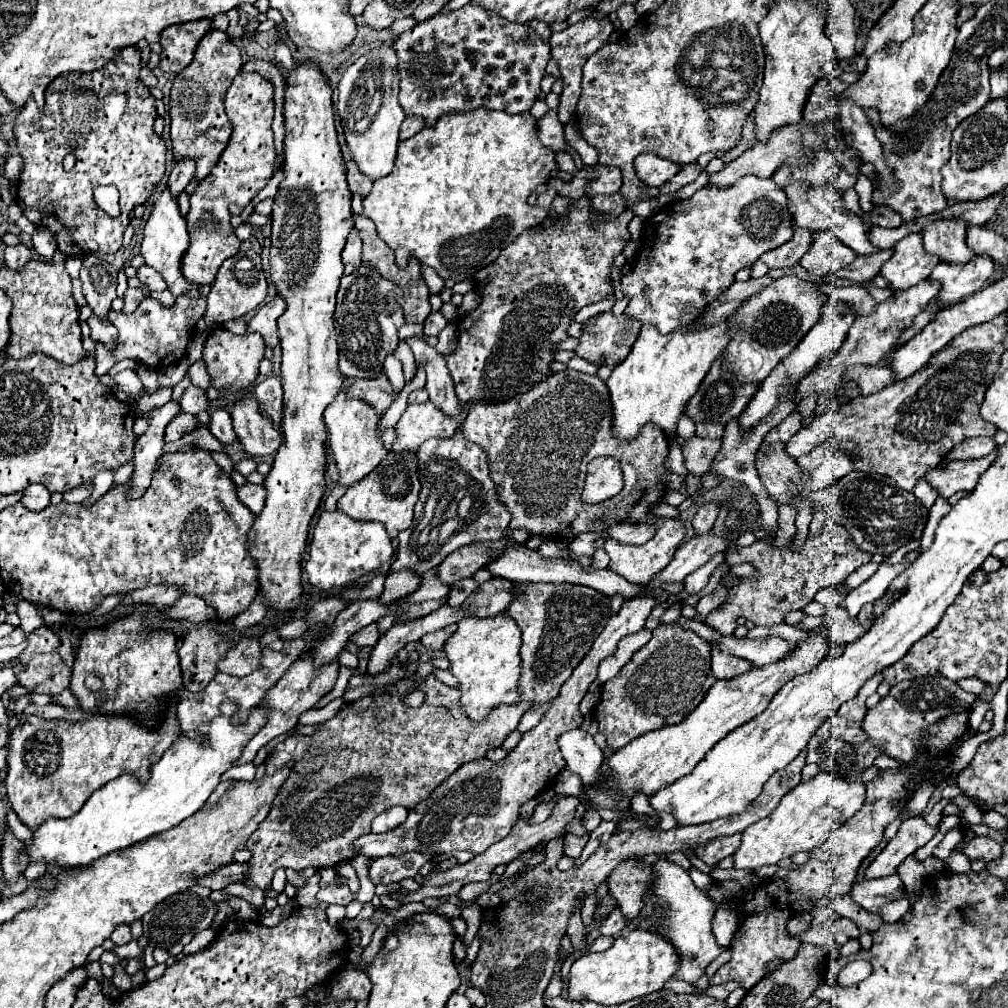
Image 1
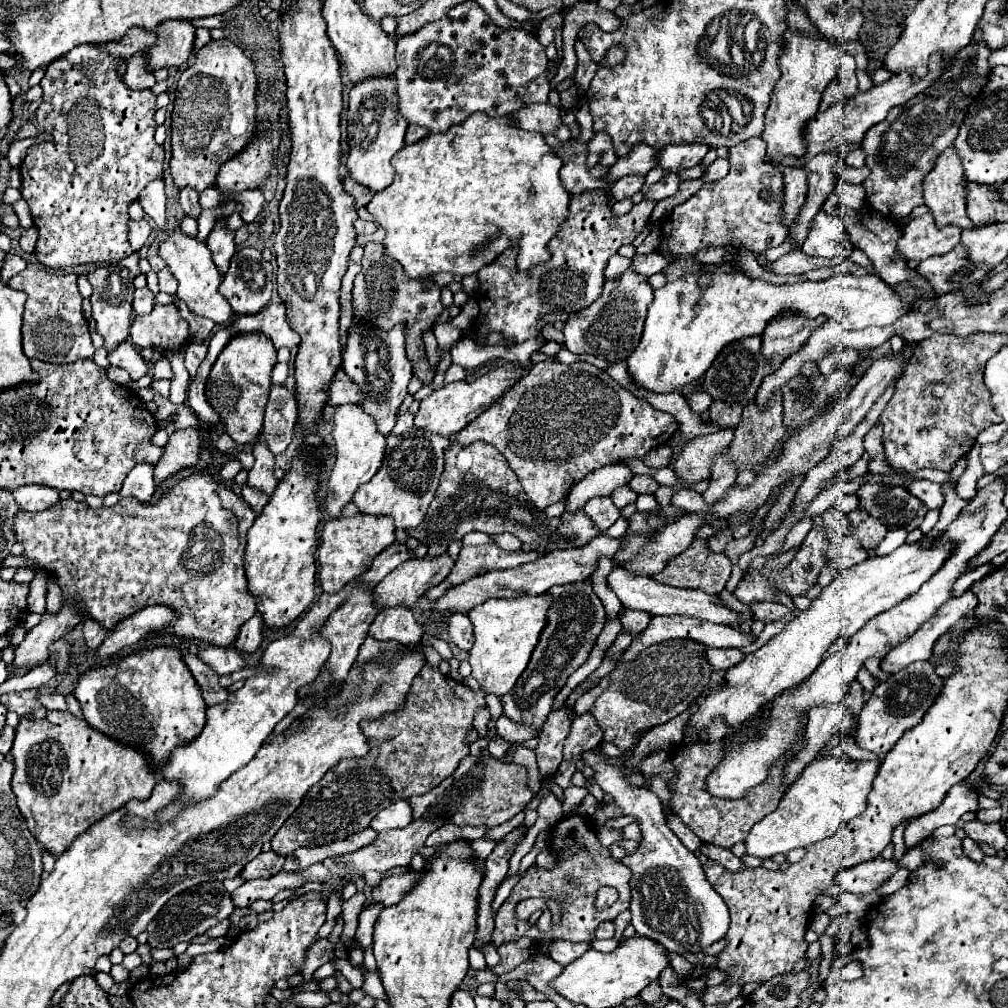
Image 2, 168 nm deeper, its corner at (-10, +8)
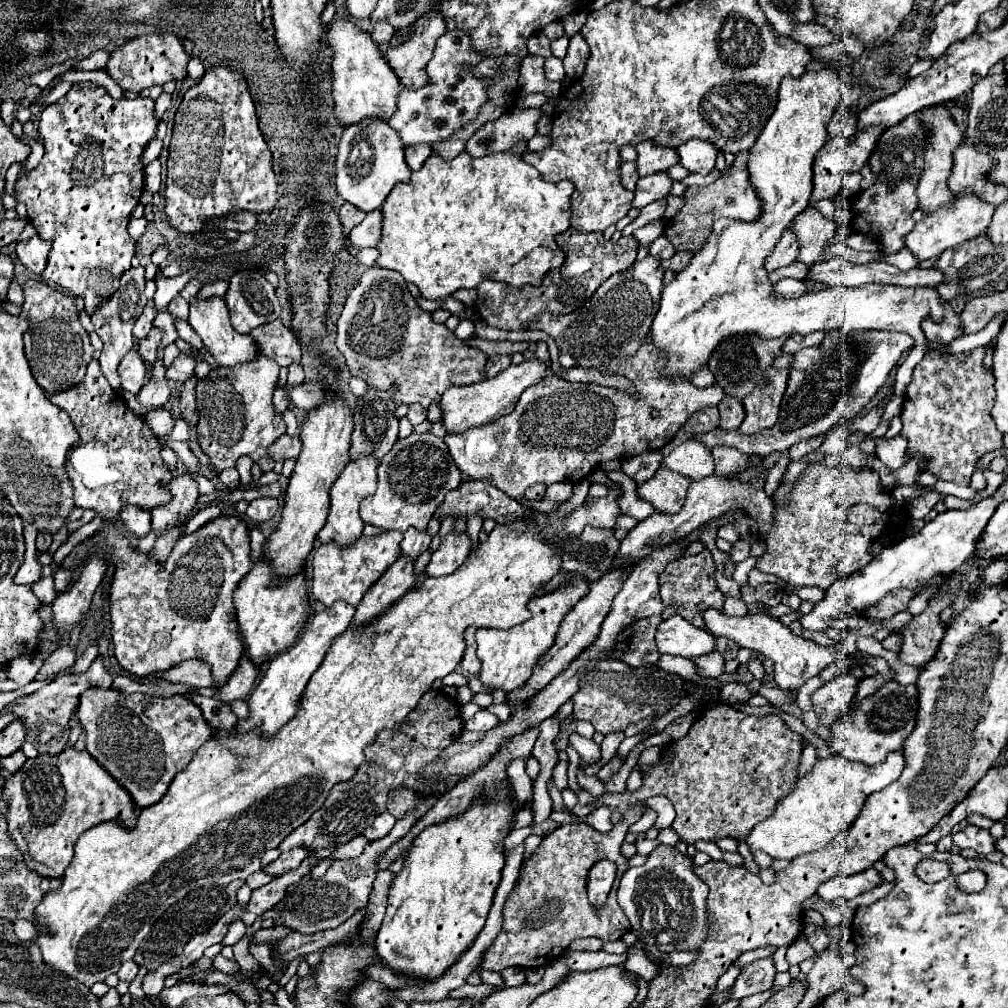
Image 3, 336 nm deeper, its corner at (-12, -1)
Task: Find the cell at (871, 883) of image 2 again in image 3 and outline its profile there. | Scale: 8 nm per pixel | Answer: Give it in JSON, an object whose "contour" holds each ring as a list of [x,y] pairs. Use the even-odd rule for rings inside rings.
{"contour":[[[867,868],[867,872],[859,872],[855,876],[833,876],[831,880],[819,886],[817,896],[825,902],[833,902],[837,898],[851,900],[867,890],[873,890],[881,884],[881,876],[875,868]]]}

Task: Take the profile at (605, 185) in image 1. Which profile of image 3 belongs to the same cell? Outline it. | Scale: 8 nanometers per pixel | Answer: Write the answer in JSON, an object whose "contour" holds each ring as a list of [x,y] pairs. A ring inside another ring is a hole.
{"contour":[[[643,140],[637,146],[637,152],[639,152],[639,158],[637,158],[639,176],[665,172],[667,168],[671,168],[671,166],[675,166],[679,162],[679,156],[677,156],[675,148],[659,146],[653,140]]]}

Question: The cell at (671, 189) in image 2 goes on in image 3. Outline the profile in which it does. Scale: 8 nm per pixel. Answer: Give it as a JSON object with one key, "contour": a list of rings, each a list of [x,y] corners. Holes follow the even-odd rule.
{"contour":[[[665,198],[647,204],[647,206],[641,210],[641,214],[639,214],[631,224],[627,224],[627,226],[621,230],[621,234],[623,234],[623,236],[629,236],[629,234],[633,234],[637,228],[641,228],[641,226],[645,226],[645,224],[651,224],[651,222],[655,222],[655,220],[661,220],[661,218],[663,218],[663,212],[665,212],[665,206],[667,206]]]}

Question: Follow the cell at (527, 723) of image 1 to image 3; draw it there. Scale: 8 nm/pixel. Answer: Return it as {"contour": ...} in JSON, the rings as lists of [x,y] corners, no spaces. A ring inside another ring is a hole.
{"contour":[[[480,710],[473,718],[464,721],[464,729],[468,731],[486,732],[495,727],[500,720],[487,710]]]}

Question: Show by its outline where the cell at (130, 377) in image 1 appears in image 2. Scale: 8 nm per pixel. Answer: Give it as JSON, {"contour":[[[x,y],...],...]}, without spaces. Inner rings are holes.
{"contour":[[[127,339],[125,343],[119,343],[113,351],[109,351],[109,363],[111,365],[117,365],[121,369],[125,369],[133,381],[141,379],[145,373],[147,373],[147,365],[145,361],[141,359],[137,347],[133,347],[131,339]]]}

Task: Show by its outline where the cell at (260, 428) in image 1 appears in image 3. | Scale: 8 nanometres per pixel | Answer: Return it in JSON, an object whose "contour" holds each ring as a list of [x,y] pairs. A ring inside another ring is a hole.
{"contour":[[[259,498],[259,500],[253,500],[247,508],[247,516],[255,522],[255,524],[263,524],[263,522],[269,522],[275,512],[279,508],[279,502],[277,498]]]}

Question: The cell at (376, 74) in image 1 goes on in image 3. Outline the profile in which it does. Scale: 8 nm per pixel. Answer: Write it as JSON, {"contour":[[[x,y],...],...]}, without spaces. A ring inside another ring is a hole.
{"contour":[[[363,120],[361,124],[345,128],[341,142],[339,142],[339,152],[337,152],[337,192],[345,202],[353,204],[355,208],[359,208],[363,212],[373,212],[373,210],[383,206],[385,198],[395,188],[395,184],[407,182],[409,178],[411,178],[411,168],[405,164],[403,146],[399,142],[397,132],[393,132],[387,122],[383,122],[383,120]]]}

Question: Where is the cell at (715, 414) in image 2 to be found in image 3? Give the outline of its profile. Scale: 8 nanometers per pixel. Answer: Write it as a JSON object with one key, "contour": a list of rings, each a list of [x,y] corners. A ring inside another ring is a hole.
{"contour":[[[725,396],[719,402],[719,412],[721,412],[719,428],[723,430],[737,430],[745,418],[745,408],[741,400],[735,400],[733,396]]]}

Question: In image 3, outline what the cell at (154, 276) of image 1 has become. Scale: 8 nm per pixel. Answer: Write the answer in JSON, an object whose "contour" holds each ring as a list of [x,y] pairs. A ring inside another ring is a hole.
{"contour":[[[175,296],[167,310],[171,312],[173,320],[187,320],[187,316],[189,316],[189,304],[181,296]]]}

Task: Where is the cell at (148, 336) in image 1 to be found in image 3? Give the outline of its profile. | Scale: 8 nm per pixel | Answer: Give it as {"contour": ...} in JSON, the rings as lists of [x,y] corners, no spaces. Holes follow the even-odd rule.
{"contour":[[[153,328],[153,330],[149,332],[149,336],[139,342],[137,352],[139,352],[139,356],[141,356],[145,362],[149,362],[149,364],[153,364],[155,358],[157,358],[157,348],[159,348],[159,342],[161,342],[161,334],[163,334],[163,332],[161,332],[159,328]]]}

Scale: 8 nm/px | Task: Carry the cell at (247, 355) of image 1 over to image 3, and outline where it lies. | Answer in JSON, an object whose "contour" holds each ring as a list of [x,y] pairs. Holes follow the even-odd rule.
{"contour":[[[259,356],[247,364],[239,364],[233,368],[217,368],[215,372],[209,372],[207,378],[197,382],[195,386],[195,400],[197,400],[197,414],[199,414],[197,436],[199,436],[201,450],[209,456],[209,470],[215,476],[219,476],[219,472],[227,468],[233,468],[237,458],[243,454],[251,456],[251,460],[259,464],[261,472],[273,470],[273,460],[267,450],[279,436],[285,434],[285,422],[275,414],[273,402],[271,402],[277,376],[279,376],[279,366],[275,364],[275,360],[267,356]]]}

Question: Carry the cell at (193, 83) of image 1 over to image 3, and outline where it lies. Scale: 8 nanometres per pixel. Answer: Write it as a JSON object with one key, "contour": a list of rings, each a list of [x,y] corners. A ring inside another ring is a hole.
{"contour":[[[211,68],[185,92],[169,144],[165,214],[181,234],[203,232],[207,220],[235,212],[263,214],[277,204],[271,152],[259,132],[255,104],[239,72]]]}

